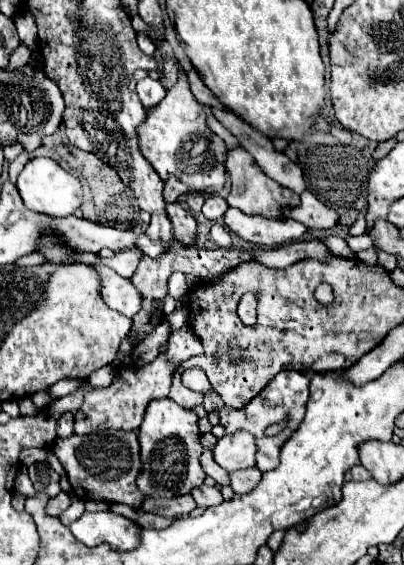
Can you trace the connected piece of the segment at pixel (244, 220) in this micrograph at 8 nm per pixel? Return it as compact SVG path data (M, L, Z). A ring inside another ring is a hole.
M229 208L223 220L225 220L225 226L239 238L265 248L273 248L273 246L297 240L307 232L307 226L297 220L249 216L237 208Z

